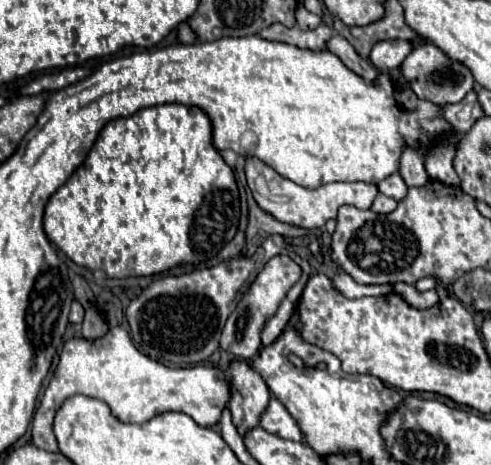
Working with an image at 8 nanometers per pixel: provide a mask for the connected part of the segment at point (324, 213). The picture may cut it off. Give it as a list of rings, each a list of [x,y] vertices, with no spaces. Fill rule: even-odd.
[[[255,157],[247,159],[245,175],[247,175],[247,183],[253,191],[255,201],[267,213],[271,213],[275,219],[279,219],[283,223],[289,223],[289,225],[295,225],[295,227],[305,227],[305,229],[323,227],[325,221],[337,217],[337,209],[341,205],[353,205],[353,207],[359,207],[359,209],[369,209],[371,203],[377,197],[377,187],[375,185],[359,183],[359,181],[357,183],[337,181],[337,183],[327,183],[327,185],[321,185],[321,187],[309,191],[309,189],[305,189],[305,187],[301,187],[293,181],[287,181],[275,169],[271,169],[269,165],[265,165],[263,161],[259,161]]]

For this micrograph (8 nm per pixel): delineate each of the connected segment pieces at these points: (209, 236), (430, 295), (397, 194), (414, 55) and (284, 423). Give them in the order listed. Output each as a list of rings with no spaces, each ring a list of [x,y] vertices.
[[[165,103],[165,105],[155,105],[155,107],[145,107],[139,109],[137,113],[133,113],[131,117],[123,119],[113,119],[109,121],[95,145],[91,147],[91,151],[87,153],[85,161],[75,169],[75,173],[67,179],[67,183],[57,189],[47,207],[45,207],[45,233],[47,237],[77,265],[89,267],[89,269],[103,269],[107,273],[107,277],[137,277],[137,275],[153,275],[153,273],[163,273],[169,271],[175,265],[181,263],[203,263],[207,259],[213,259],[235,235],[237,225],[239,225],[239,189],[235,183],[235,175],[233,169],[223,161],[223,157],[219,155],[219,151],[213,147],[213,139],[211,139],[211,119],[207,117],[205,111],[201,111],[199,107],[187,107],[187,105],[179,105],[179,103]]]
[[[397,283],[393,287],[393,291],[397,295],[401,295],[411,307],[415,309],[429,309],[431,305],[437,305],[439,303],[439,297],[437,297],[437,291],[425,291],[425,293],[419,293],[413,285],[409,283]]]
[[[399,173],[389,175],[389,177],[387,177],[387,179],[383,179],[377,187],[379,187],[379,191],[381,191],[383,195],[393,197],[395,201],[401,201],[401,199],[407,195],[407,185],[405,185],[405,181],[401,179],[401,175],[399,175]]]
[[[421,43],[403,61],[399,83],[401,87],[413,89],[419,99],[429,99],[435,105],[447,105],[447,103],[459,103],[473,89],[475,81],[473,81],[471,71],[463,63],[449,59],[433,43]]]
[[[273,397],[267,405],[267,409],[263,411],[259,425],[267,431],[267,433],[275,433],[283,439],[291,439],[291,441],[301,441],[303,435],[295,423],[295,419],[289,415],[289,411]]]

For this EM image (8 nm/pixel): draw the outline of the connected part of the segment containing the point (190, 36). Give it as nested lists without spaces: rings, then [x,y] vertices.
[[[179,23],[179,27],[177,27],[177,41],[179,41],[179,43],[185,43],[185,45],[195,43],[195,41],[197,41],[195,31],[193,31],[187,23]]]

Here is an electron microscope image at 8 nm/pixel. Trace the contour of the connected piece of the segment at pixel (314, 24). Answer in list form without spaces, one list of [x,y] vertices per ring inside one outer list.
[[[302,3],[297,6],[295,17],[298,27],[300,25],[309,29],[315,29],[322,23],[322,19],[318,15],[307,11]]]

